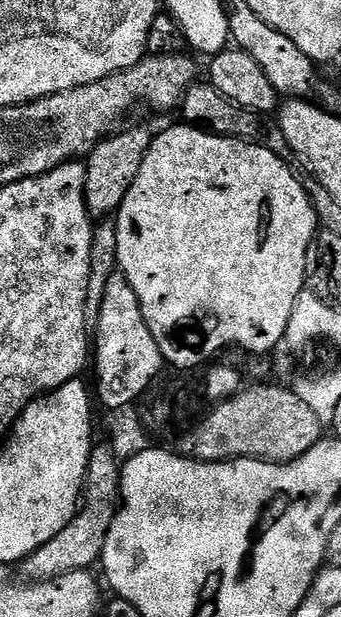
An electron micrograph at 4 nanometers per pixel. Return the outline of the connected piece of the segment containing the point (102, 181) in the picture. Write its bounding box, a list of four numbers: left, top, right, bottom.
[84,127,152,217]

